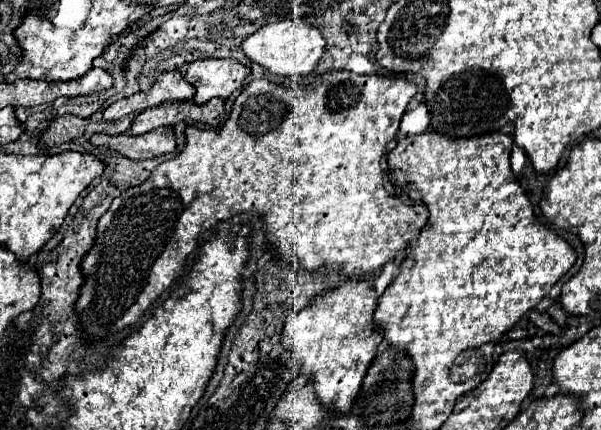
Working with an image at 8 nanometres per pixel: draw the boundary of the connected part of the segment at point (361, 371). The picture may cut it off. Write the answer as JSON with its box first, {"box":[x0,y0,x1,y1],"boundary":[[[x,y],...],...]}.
{"box":[285,279,383,413],"boundary":[[[349,279],[343,285],[319,293],[307,307],[295,313],[285,325],[285,347],[293,353],[301,367],[299,383],[315,383],[319,399],[331,411],[347,413],[351,409],[369,363],[383,341],[373,313],[377,307],[377,293],[371,281]]]}

